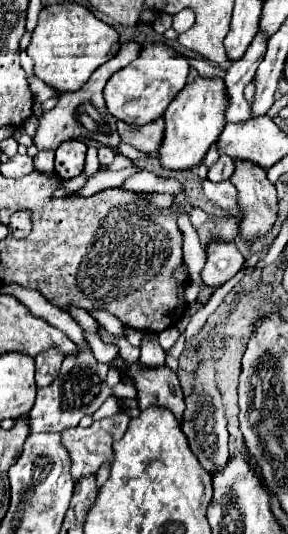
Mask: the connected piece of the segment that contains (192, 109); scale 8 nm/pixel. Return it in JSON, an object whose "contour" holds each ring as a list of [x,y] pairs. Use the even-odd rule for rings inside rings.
{"contour":[[[197,77],[193,83],[185,85],[185,89],[173,99],[173,103],[167,107],[163,115],[165,135],[159,147],[161,165],[171,171],[185,171],[197,167],[225,127],[225,115],[223,115],[225,107],[227,107],[227,93],[223,87],[223,79]]]}

